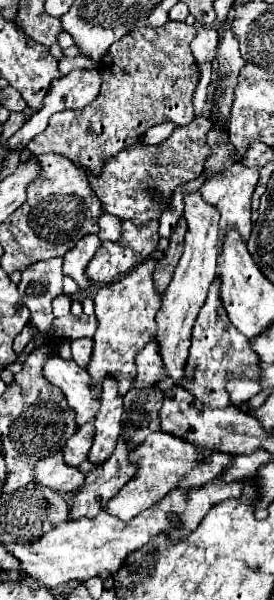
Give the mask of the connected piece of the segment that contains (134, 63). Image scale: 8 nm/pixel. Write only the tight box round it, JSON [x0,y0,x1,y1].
[28,21,200,175]

